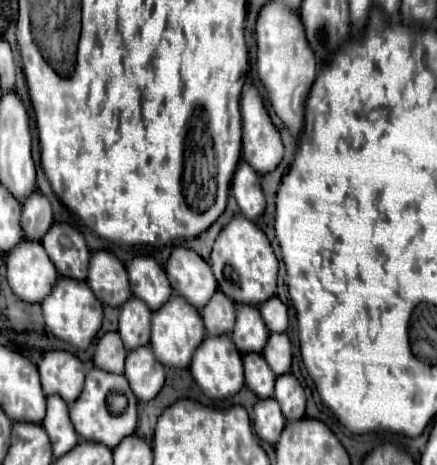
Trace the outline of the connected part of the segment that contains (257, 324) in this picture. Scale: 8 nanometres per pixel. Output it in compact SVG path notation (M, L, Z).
M237 307L237 323L231 333L231 339L239 347L241 353L251 353L251 351L261 353L263 351L269 339L269 331L257 307Z

